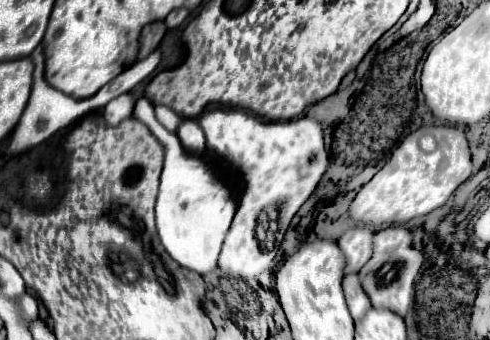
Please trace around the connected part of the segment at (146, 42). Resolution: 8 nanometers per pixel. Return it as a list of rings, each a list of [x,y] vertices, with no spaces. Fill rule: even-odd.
[[[157,20],[157,22],[151,22],[143,28],[141,32],[141,50],[139,50],[139,60],[143,60],[145,56],[149,56],[163,40],[167,32],[167,26],[163,20]]]

